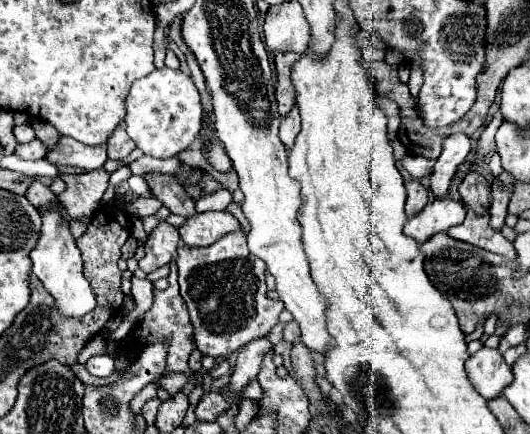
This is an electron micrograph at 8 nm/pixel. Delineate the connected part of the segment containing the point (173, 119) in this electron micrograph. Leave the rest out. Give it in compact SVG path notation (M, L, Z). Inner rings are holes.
M169 67L137 79L127 95L127 133L135 145L151 157L175 157L187 149L201 129L201 101L199 91L189 75Z

